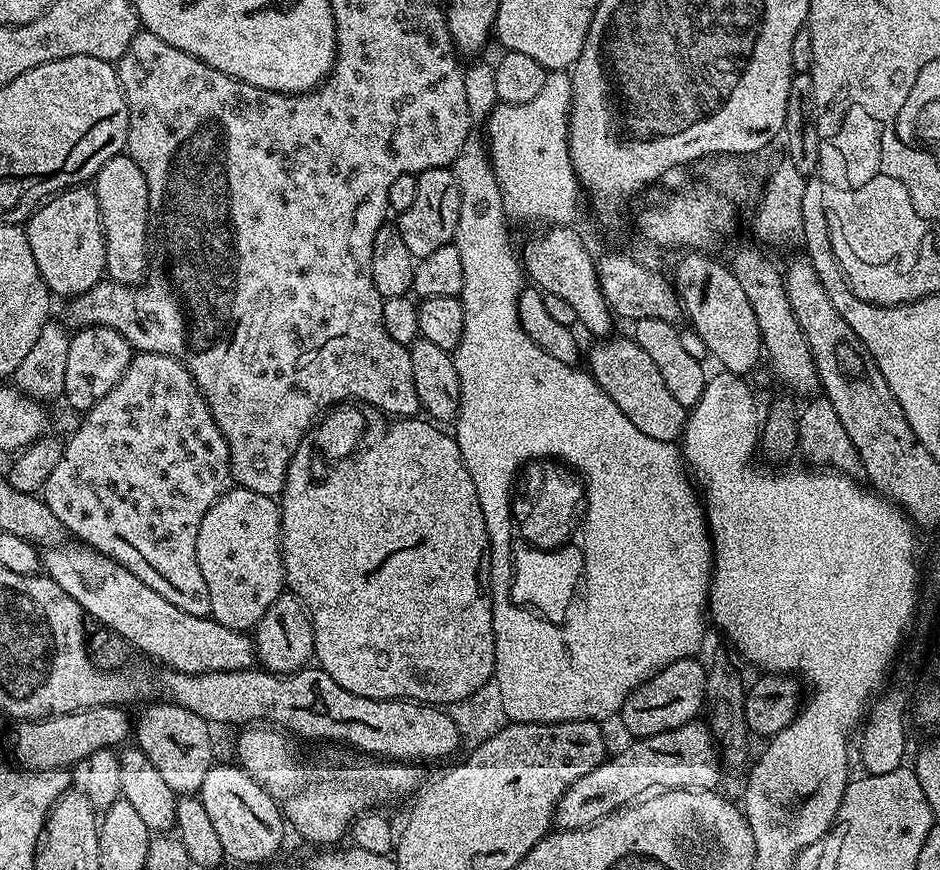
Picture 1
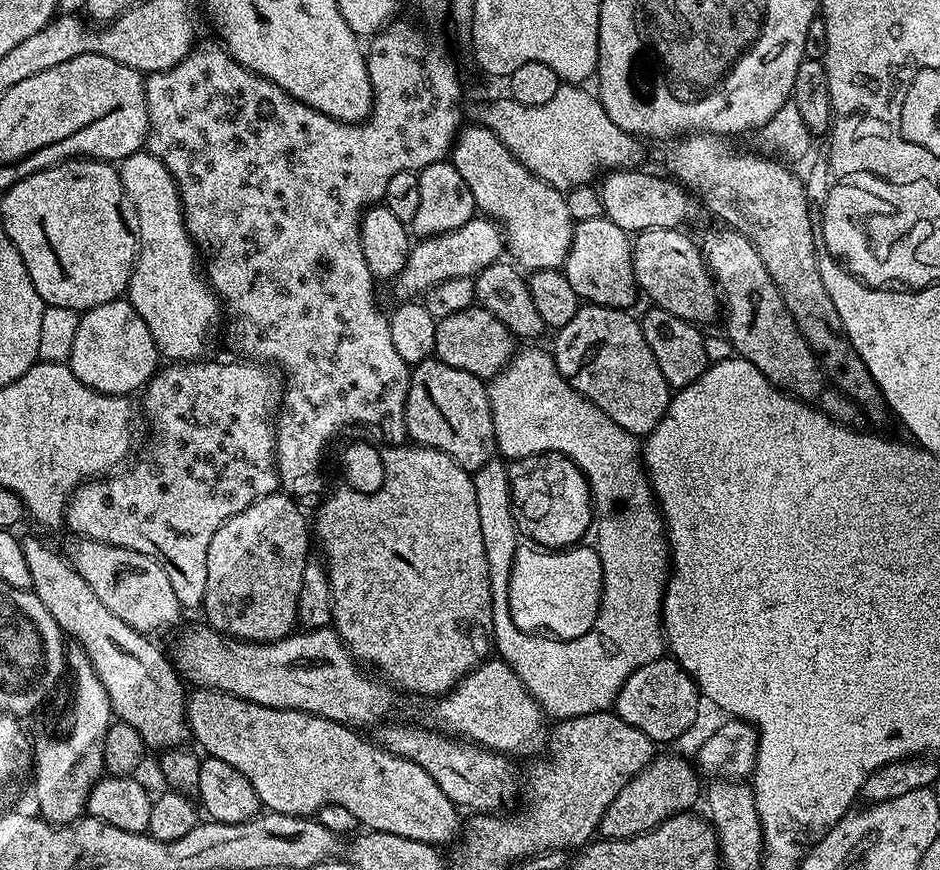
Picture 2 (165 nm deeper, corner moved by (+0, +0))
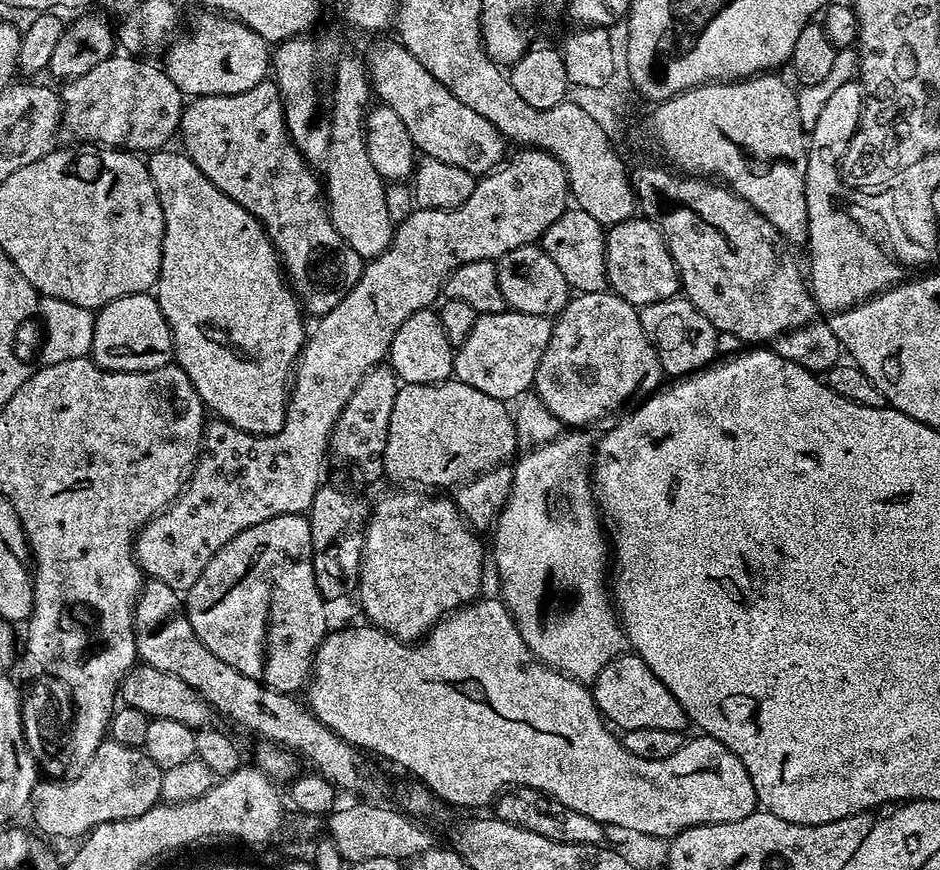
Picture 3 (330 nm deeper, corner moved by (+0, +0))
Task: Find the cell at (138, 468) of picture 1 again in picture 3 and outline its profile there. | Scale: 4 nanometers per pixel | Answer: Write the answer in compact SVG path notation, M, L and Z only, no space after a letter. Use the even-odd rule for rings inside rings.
M527 146L516 150L511 156L503 161L502 166L495 170L479 177L474 186L474 194L470 194L470 198L466 198L466 202L462 202L462 206L457 208L422 208L417 207L404 221L395 225L392 233L392 241L386 251L381 256L376 256L373 260L367 261L362 270L362 274L358 278L358 282L346 294L346 298L342 298L342 302L338 302L338 306L334 306L334 310L330 310L325 316L319 317L315 321L316 329L307 333L304 341L304 349L300 351L300 357L296 360L294 371L290 381L290 391L288 394L288 403L284 409L284 425L282 430L277 432L269 432L267 436L255 436L249 432L238 430L232 424L227 424L225 420L212 418L205 423L204 426L204 442L200 445L200 456L196 459L196 467L192 469L191 476L187 477L183 492L176 497L173 504L169 504L164 511L159 512L150 523L145 524L136 535L134 551L136 561L141 566L141 569L151 579L161 580L166 582L166 586L170 586L181 594L186 594L190 590L190 586L194 586L194 582L198 582L198 578L202 574L202 570L206 570L206 562L210 562L210 558L214 558L214 554L218 554L218 550L222 550L222 546L226 546L226 542L230 542L230 538L234 538L238 534L242 534L242 530L250 530L250 526L258 526L258 522L266 522L270 518L278 518L282 514L304 514L311 508L314 502L314 494L320 488L324 472L324 455L327 457L330 452L332 443L332 431L338 422L338 418L342 414L342 410L346 406L346 402L354 394L354 390L358 390L358 382L362 382L362 378L366 378L366 374L370 369L377 367L387 357L390 346L394 342L394 334L398 330L398 326L402 326L402 322L406 322L406 318L410 318L410 314L421 312L424 308L432 308L437 303L436 295L441 295L444 287L444 281L448 279L448 275L453 272L458 266L462 266L466 262L478 262L479 260L499 260L505 256L510 250L518 250L518 246L526 246L534 244L543 236L544 231L563 214L569 211L570 208L570 185L568 182L568 172L562 166L562 162L558 162L548 152L542 152L539 148L530 148Z

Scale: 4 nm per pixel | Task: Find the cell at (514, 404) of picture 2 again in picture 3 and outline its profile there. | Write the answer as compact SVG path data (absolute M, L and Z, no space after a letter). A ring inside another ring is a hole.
M524 398L519 401L515 409L516 421L516 447L518 455L512 469L512 492L508 495L508 501L504 503L504 509L496 518L494 533L496 537L490 544L490 560L496 563L496 576L500 579L500 592L504 604L508 607L509 614L514 618L518 630L522 634L522 642L526 642L528 634L534 632L534 638L530 650L543 664L547 664L556 671L572 676L581 682L591 682L596 675L626 648L626 637L618 613L610 599L610 588L606 583L606 573L610 568L610 544L606 539L605 529L602 527L602 517L598 511L596 494L591 475L584 480L576 480L576 476L582 476L582 472L590 472L594 458L592 448L588 446L588 440L583 431L566 430L566 425L557 418L538 398ZM544 492L550 494L576 494L574 506L566 504L566 500L556 502L552 508L552 500L548 500L548 512L556 512L558 520L552 520L546 516L546 500ZM548 572L562 572L572 576L574 584L580 590L580 618L568 616L566 622L562 622L562 628L546 628L546 634L542 628L538 628L538 604L544 588L544 580Z

